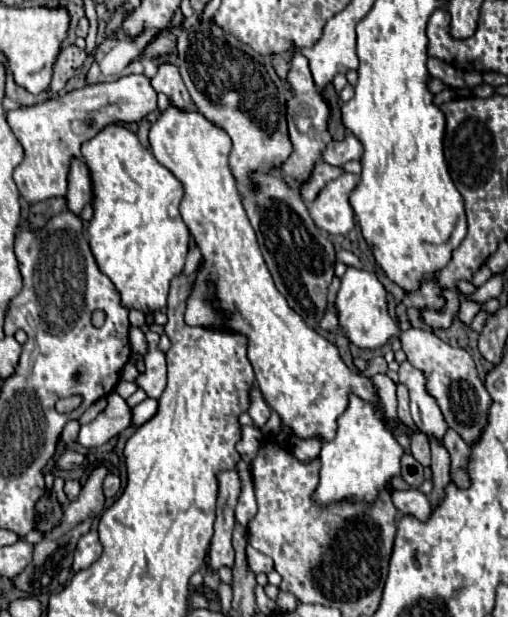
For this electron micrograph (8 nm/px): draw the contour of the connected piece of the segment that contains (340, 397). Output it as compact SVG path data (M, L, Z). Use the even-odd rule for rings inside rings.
M171 105L151 127L149 143L155 159L165 165L185 187L185 197L179 211L185 225L189 227L189 233L195 239L195 245L201 251L201 261L195 273L191 295L187 297L185 323L189 327L211 327L217 331L225 329L247 337L247 357L255 371L257 387L265 395L267 403L281 415L281 421L289 425L297 437L319 435L323 437L323 441L333 439L337 417L347 409L347 395L353 391L361 399L375 401L375 389L367 377L351 371L341 361L337 347L309 329L307 323L287 305L287 299L277 291L261 255L255 231L245 215L237 183L227 165L231 139L225 135L223 129L209 123L197 109L187 113Z

